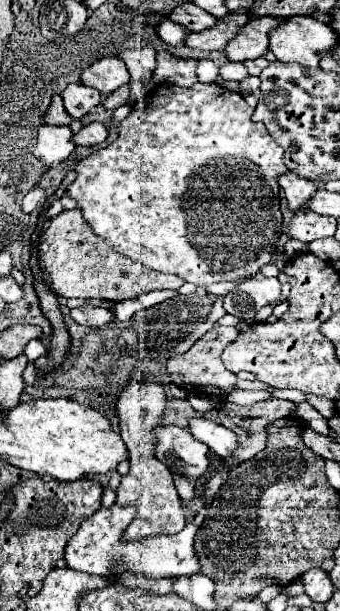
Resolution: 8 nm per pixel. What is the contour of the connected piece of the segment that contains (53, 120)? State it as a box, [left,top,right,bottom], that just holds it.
[45,95,75,125]

